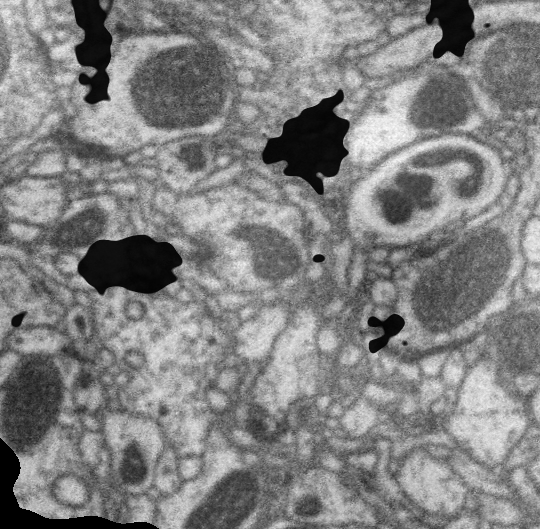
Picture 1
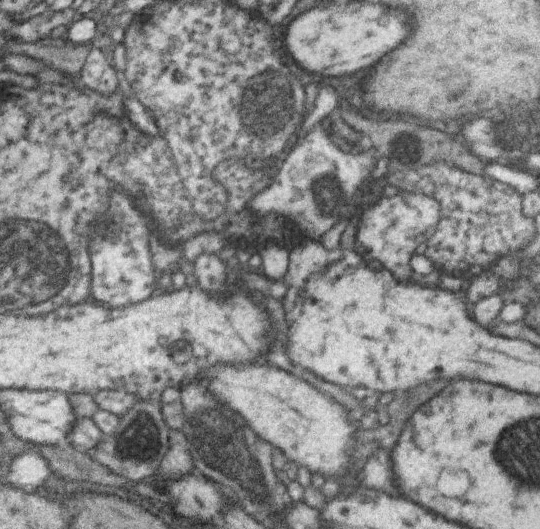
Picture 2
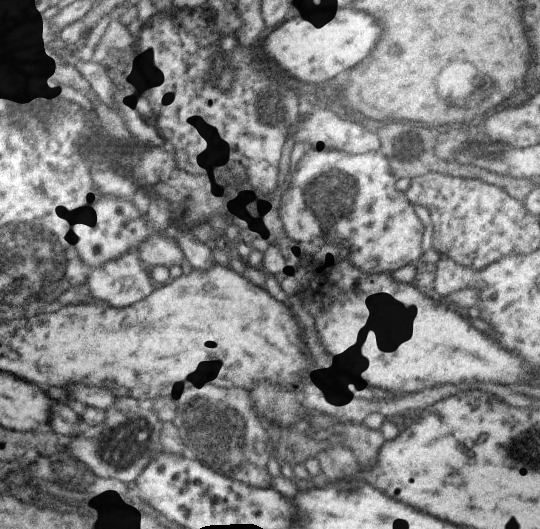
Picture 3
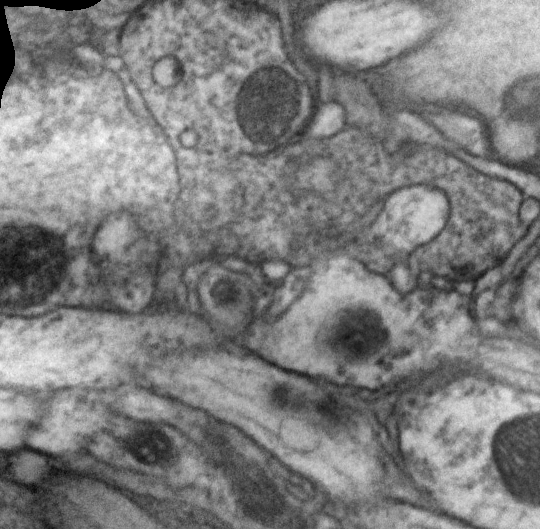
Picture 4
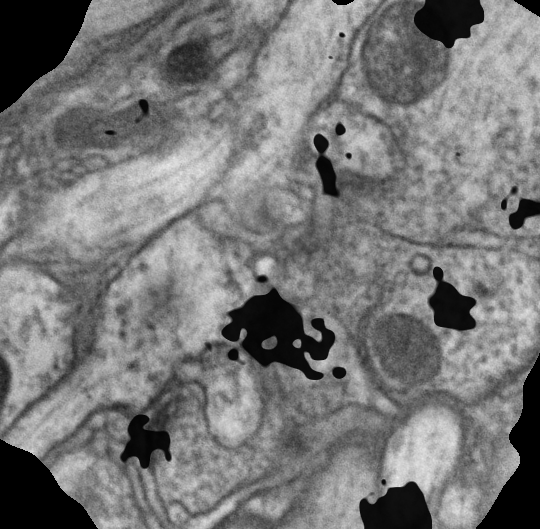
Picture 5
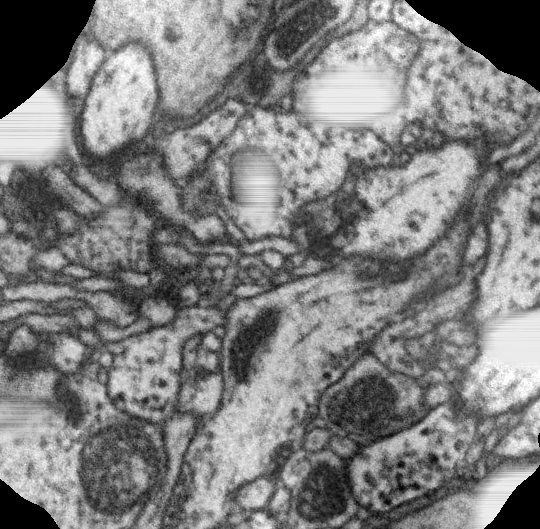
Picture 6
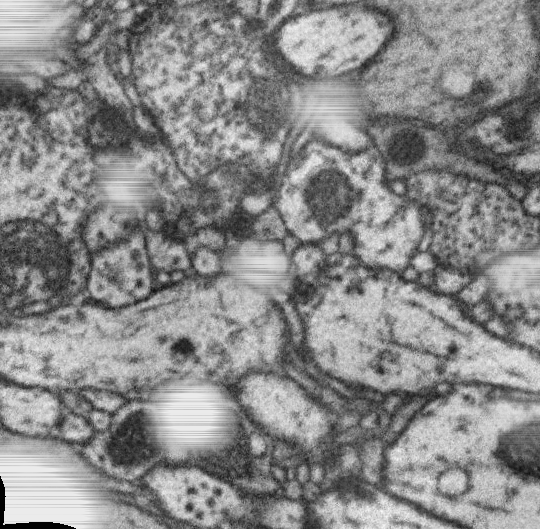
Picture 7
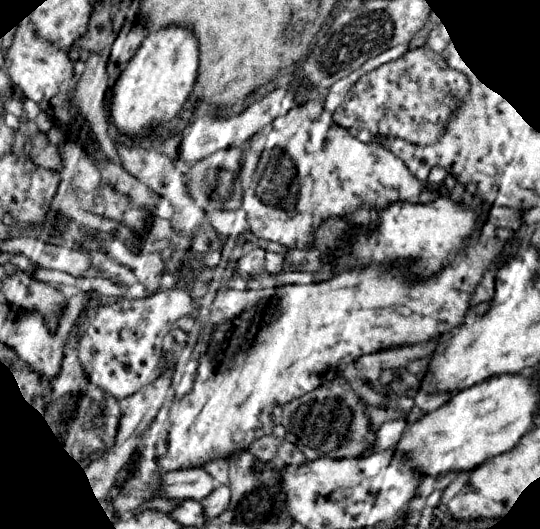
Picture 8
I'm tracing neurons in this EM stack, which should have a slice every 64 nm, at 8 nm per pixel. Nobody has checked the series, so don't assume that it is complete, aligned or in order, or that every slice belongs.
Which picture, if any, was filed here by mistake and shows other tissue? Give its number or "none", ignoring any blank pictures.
1

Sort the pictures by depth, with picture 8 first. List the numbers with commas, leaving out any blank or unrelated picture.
8, 6, 3, 7, 2, 5, 4

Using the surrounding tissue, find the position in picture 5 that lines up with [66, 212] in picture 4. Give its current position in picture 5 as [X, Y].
[424, 121]

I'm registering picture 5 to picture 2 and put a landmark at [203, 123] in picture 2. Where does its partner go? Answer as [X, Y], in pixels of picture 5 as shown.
[425, 285]

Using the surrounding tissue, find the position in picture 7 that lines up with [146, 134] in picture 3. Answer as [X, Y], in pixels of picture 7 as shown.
[146, 134]

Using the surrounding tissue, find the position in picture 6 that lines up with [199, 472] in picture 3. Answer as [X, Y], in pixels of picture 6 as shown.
[394, 445]

